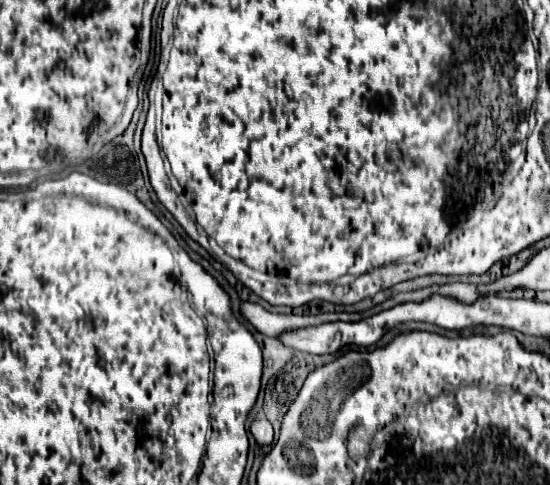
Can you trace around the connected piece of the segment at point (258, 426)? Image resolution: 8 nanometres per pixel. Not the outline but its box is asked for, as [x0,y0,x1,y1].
[250,417,274,445]

